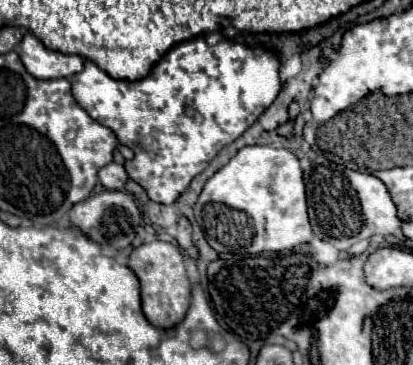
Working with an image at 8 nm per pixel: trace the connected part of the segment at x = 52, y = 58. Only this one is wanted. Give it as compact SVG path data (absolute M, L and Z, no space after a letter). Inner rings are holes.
M26 34L18 46L18 54L26 66L26 70L34 78L54 80L68 78L72 74L82 72L84 60L78 54L62 54L48 50L34 34Z

